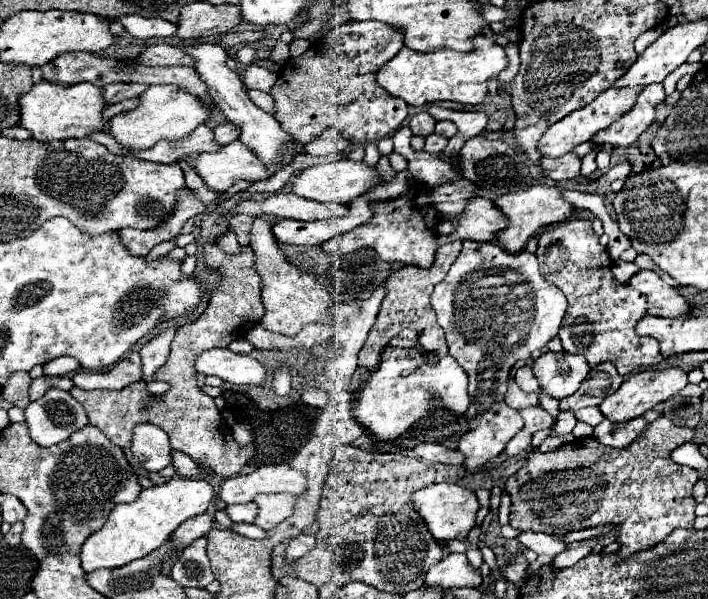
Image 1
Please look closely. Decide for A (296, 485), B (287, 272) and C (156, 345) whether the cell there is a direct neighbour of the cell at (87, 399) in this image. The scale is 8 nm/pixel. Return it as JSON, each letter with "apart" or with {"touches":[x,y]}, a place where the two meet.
{"A":{"touches":[232,476]},"B":{"touches":[261,282]},"C":{"touches":[168,355]}}

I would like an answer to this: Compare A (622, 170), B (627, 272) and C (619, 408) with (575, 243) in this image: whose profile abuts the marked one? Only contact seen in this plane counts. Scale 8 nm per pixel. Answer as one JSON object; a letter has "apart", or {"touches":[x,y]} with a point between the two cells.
{"A":"apart","B":{"touches":[614,275]},"C":{"touches":[638,370]}}

